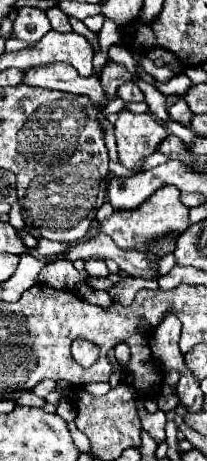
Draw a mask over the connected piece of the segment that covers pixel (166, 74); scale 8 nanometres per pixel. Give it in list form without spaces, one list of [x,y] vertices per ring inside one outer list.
[[[147,57],[141,59],[141,65],[143,65],[143,69],[145,69],[153,79],[157,79],[157,81],[169,81],[169,79],[175,77],[175,73],[173,73],[173,69],[171,69],[169,65],[157,67],[157,65],[155,65],[153,61],[149,61]]]

